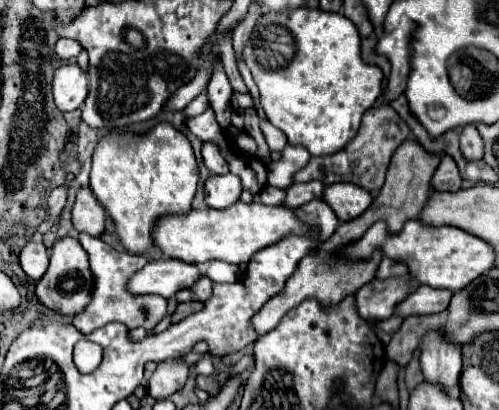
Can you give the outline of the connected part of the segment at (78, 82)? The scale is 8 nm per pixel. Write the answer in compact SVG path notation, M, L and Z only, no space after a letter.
M75 62L63 64L53 74L53 98L61 112L71 112L87 98L87 76Z

